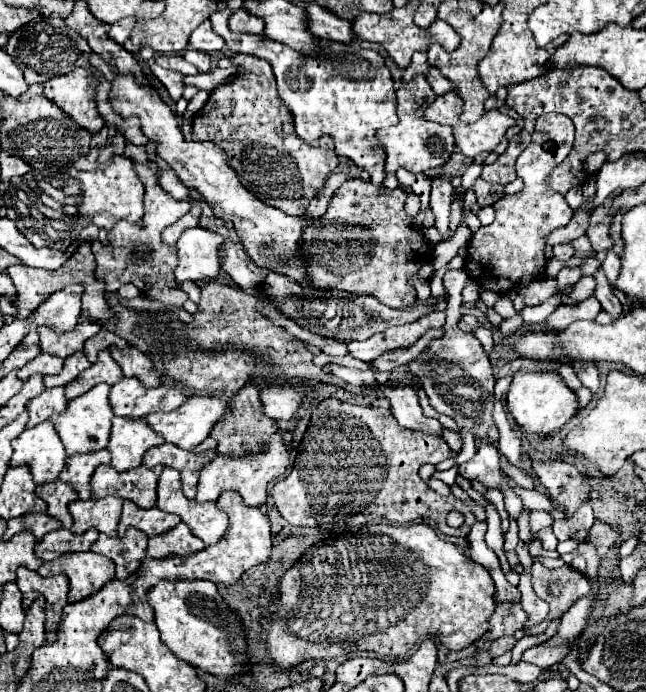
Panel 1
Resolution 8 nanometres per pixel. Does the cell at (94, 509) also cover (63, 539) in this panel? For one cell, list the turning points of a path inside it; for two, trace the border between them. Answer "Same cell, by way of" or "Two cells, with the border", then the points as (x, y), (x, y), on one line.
Two cells, with the border (70, 529), (70, 531), (73, 532), (73, 534), (84, 534), (85, 532), (87, 532), (87, 530), (90, 529), (98, 530), (100, 533)

